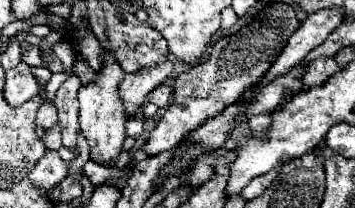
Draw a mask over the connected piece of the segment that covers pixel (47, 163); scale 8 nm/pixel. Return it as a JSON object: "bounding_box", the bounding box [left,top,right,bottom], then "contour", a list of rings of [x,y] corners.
{"bounding_box":[30,150,68,190],"contour":[[[46,150],[46,156],[32,168],[30,180],[40,190],[50,190],[56,184],[60,184],[68,174],[68,162],[60,158],[56,150]]]}

